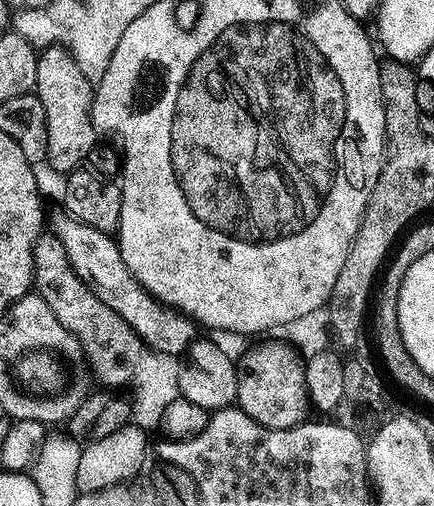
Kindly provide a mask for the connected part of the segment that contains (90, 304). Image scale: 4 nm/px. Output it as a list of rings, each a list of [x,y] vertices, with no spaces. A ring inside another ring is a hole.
[[[44,234],[35,243],[35,279],[34,291],[45,302],[49,302],[49,310],[57,314],[57,322],[69,330],[81,342],[83,355],[89,365],[90,371],[103,384],[119,390],[119,387],[130,385],[133,370],[137,361],[145,350],[140,336],[132,330],[129,322],[117,314],[117,310],[109,310],[105,302],[101,302],[99,295],[88,286],[69,262],[69,254],[59,239],[53,234]]]

